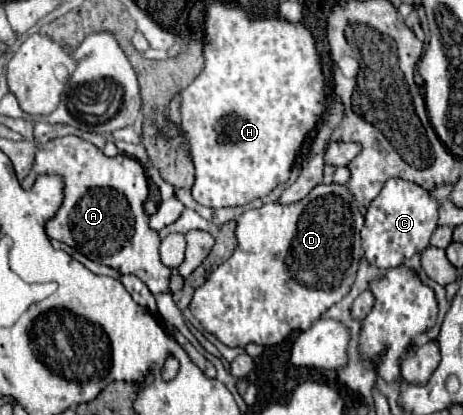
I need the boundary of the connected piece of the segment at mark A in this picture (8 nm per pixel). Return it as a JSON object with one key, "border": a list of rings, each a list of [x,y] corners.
{"border":[[[65,136],[37,146],[33,168],[21,182],[22,188],[31,189],[41,174],[59,174],[67,182],[65,202],[47,224],[47,236],[65,242],[93,262],[137,276],[153,294],[169,292],[171,270],[159,260],[161,238],[149,228],[149,216],[143,208],[149,194],[147,176],[135,158],[125,154],[107,158],[97,146],[77,136]]]}

